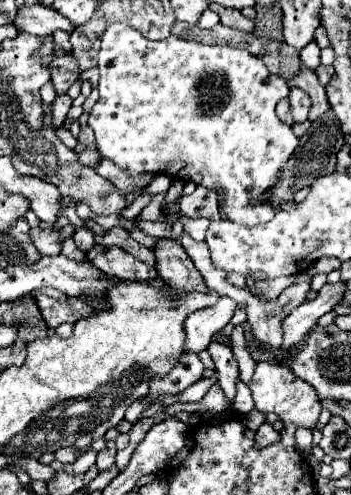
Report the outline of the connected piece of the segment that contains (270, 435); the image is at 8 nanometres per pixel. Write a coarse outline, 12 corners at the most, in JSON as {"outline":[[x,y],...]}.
{"outline":[[264,423],[254,433],[256,447],[278,441],[272,425]]}

